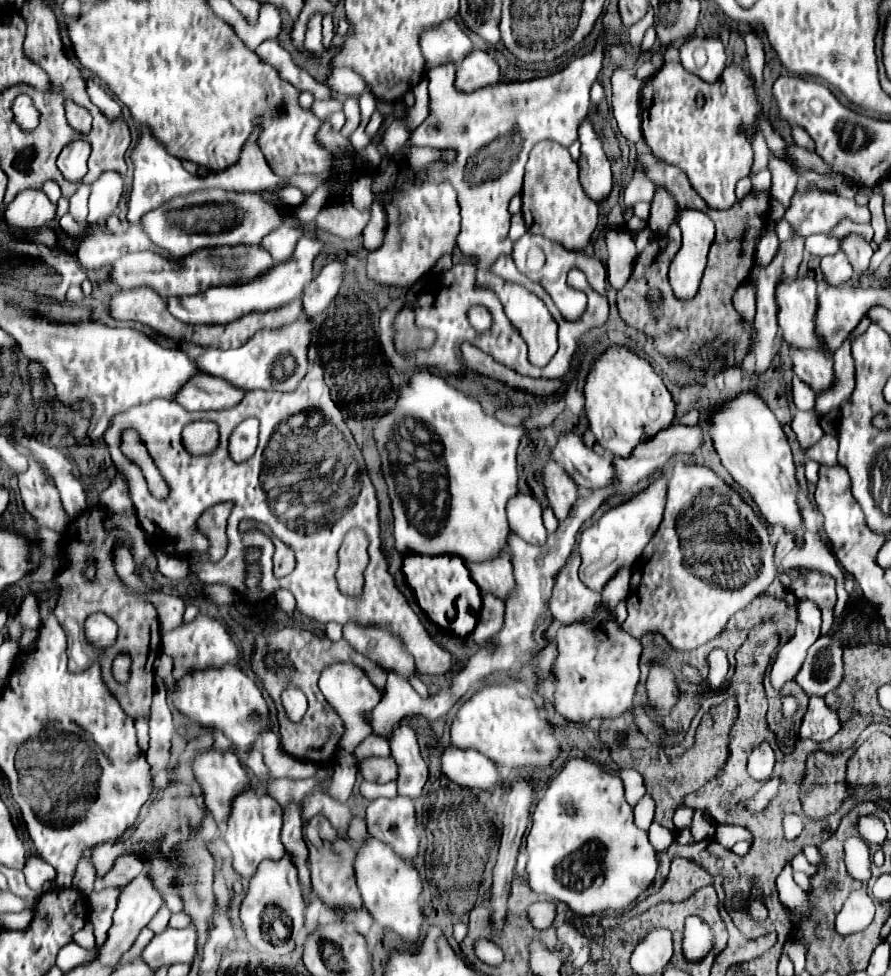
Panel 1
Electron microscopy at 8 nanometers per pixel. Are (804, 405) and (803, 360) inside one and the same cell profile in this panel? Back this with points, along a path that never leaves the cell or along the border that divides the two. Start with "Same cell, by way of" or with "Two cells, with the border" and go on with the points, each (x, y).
Two cells, with the border (795, 376), (799, 377), (799, 379), (803, 381), (803, 383), (806, 383), (811, 389), (813, 389), (813, 391), (816, 394)

